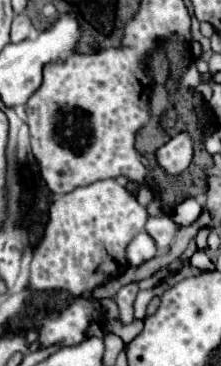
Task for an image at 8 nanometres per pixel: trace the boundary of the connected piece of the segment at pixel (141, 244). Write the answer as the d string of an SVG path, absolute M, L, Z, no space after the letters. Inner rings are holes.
M141 231L127 247L127 257L131 265L141 265L157 255L157 245L147 231Z

